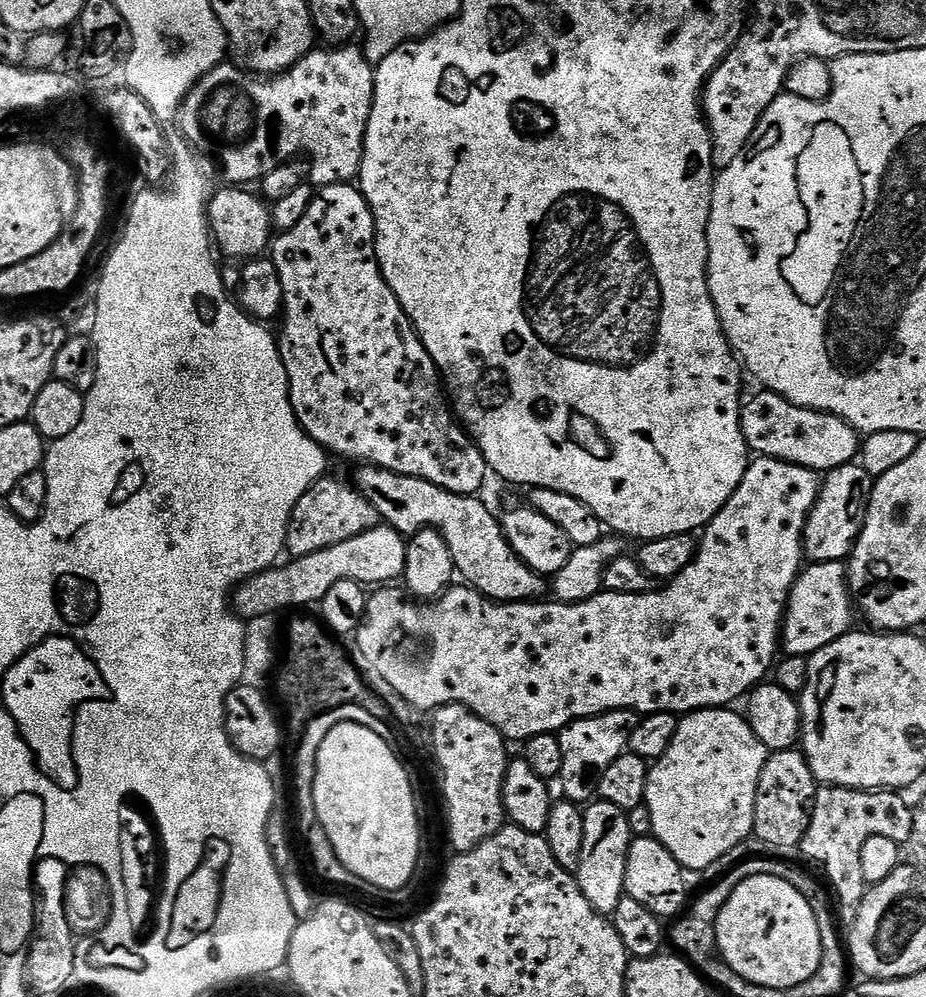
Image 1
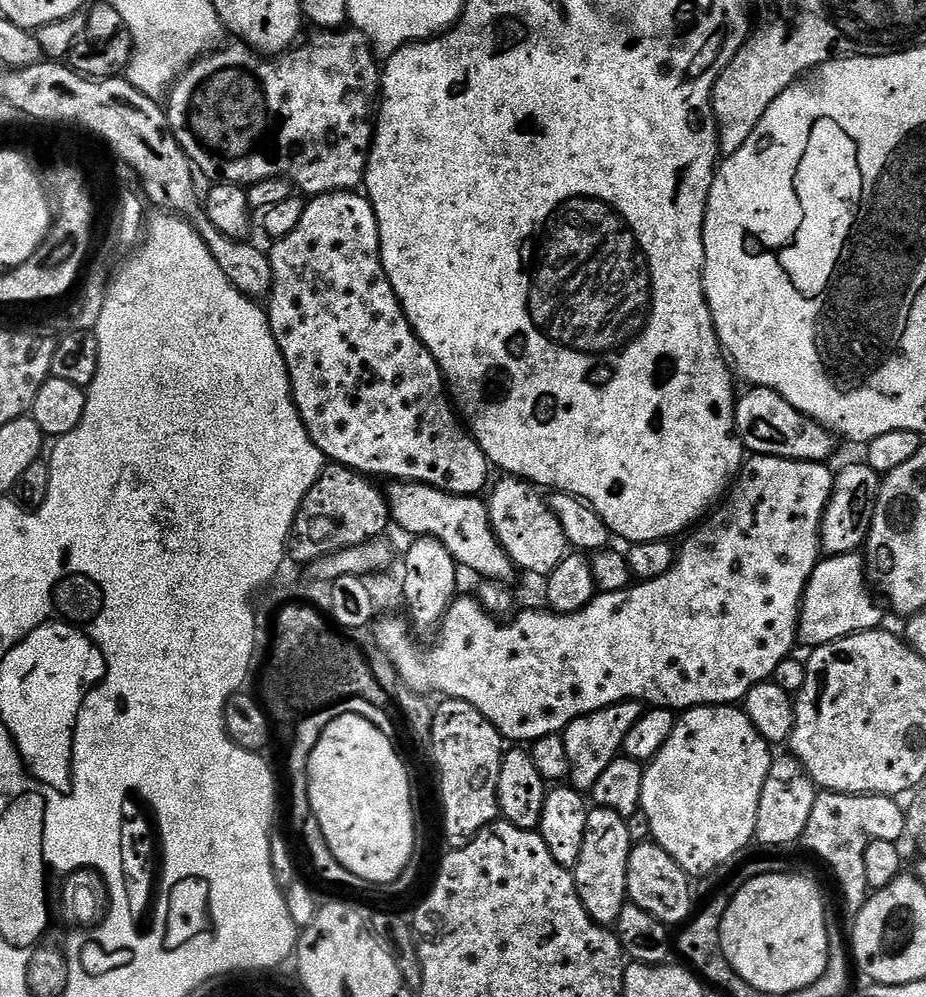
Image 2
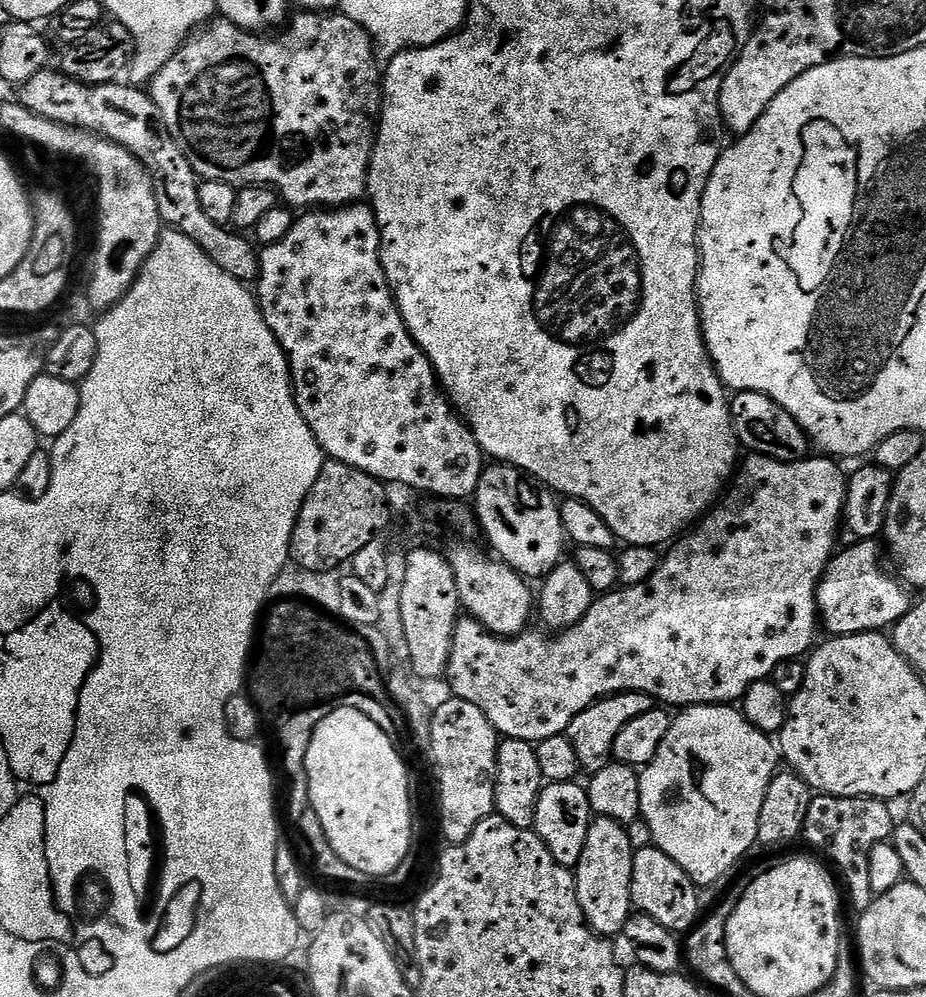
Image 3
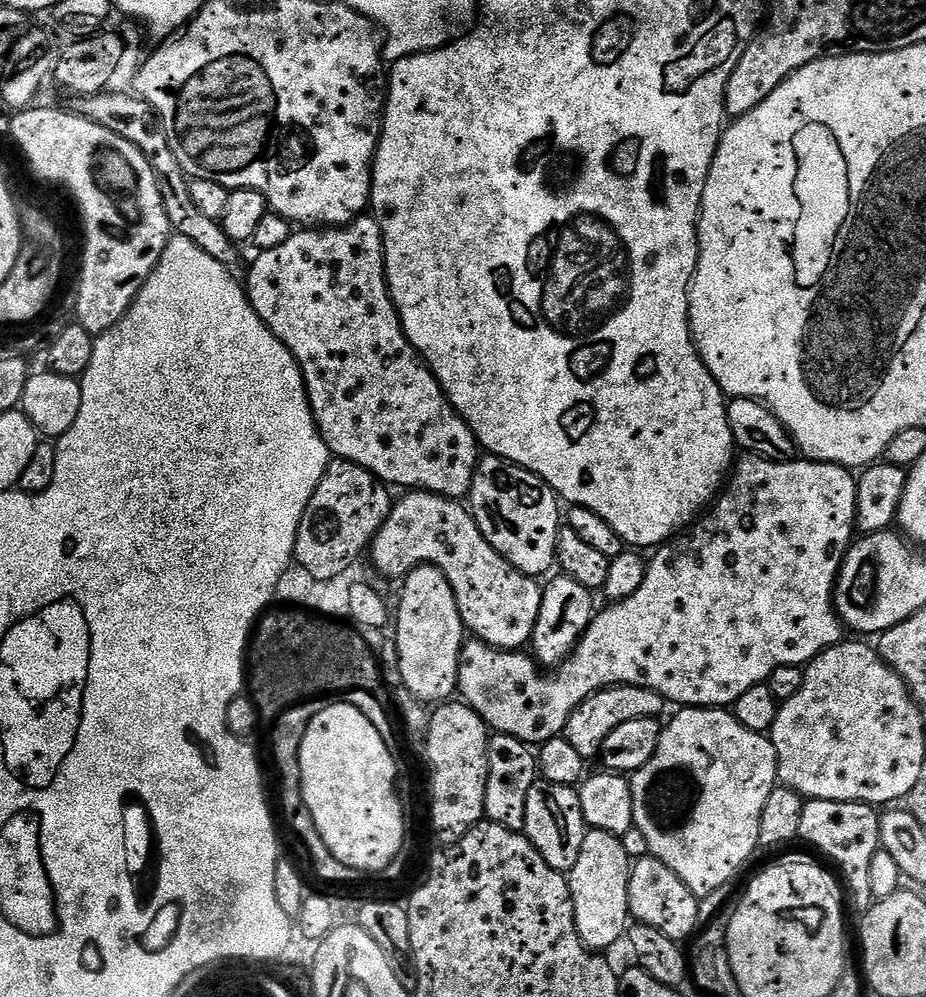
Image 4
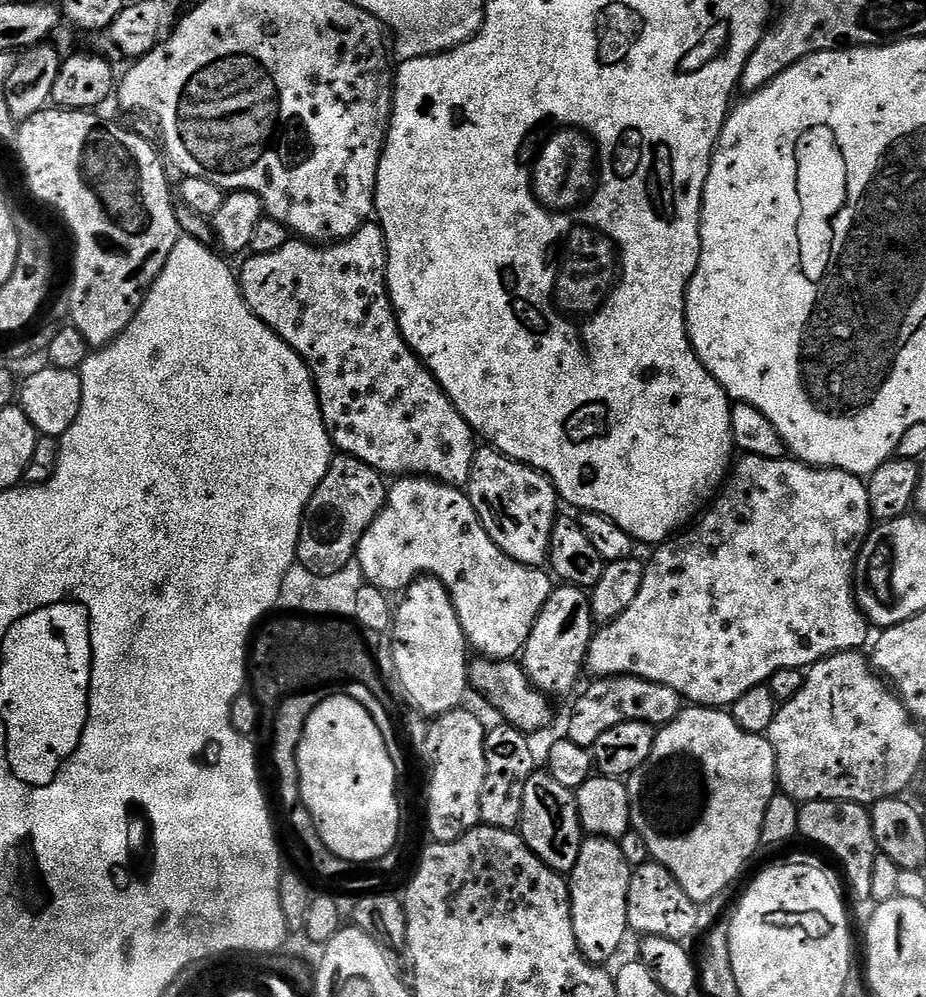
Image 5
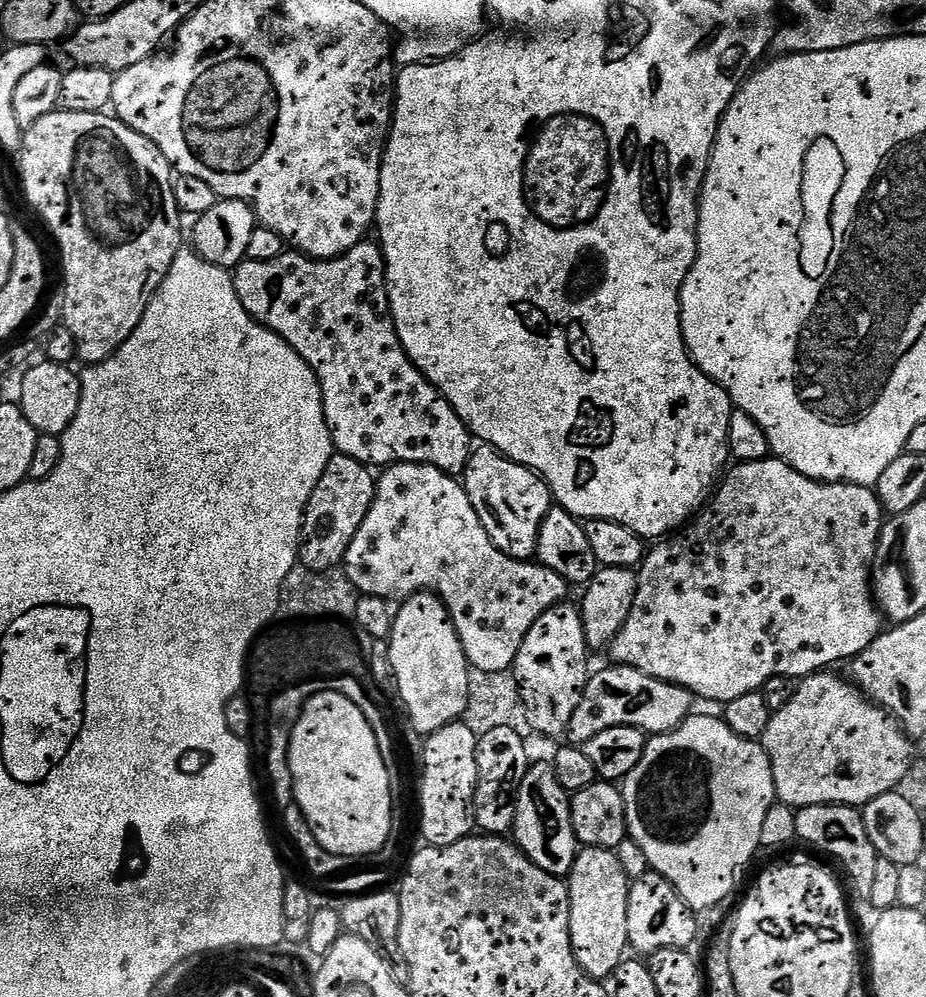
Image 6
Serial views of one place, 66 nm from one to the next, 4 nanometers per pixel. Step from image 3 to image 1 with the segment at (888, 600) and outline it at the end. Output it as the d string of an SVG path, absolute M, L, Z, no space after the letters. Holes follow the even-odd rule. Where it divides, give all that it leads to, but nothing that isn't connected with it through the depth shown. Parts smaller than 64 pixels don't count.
M835 560L834 562L826 562L825 564L809 563L807 567L801 571L800 575L796 577L792 592L788 595L788 606L784 609L784 622L782 625L782 648L789 656L812 656L818 650L825 648L830 642L834 642L840 636L845 636L847 632L853 631L854 624L852 624L852 612L854 616L854 605L852 598L848 594L848 574L845 565L841 561Z

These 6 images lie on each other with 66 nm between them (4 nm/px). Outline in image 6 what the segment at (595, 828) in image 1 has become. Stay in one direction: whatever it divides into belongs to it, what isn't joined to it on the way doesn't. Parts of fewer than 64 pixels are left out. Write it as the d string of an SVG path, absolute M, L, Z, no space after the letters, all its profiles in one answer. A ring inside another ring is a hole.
M581 847L566 877L570 894L570 938L578 966L593 980L607 981L629 951L626 902L629 878L610 848Z

